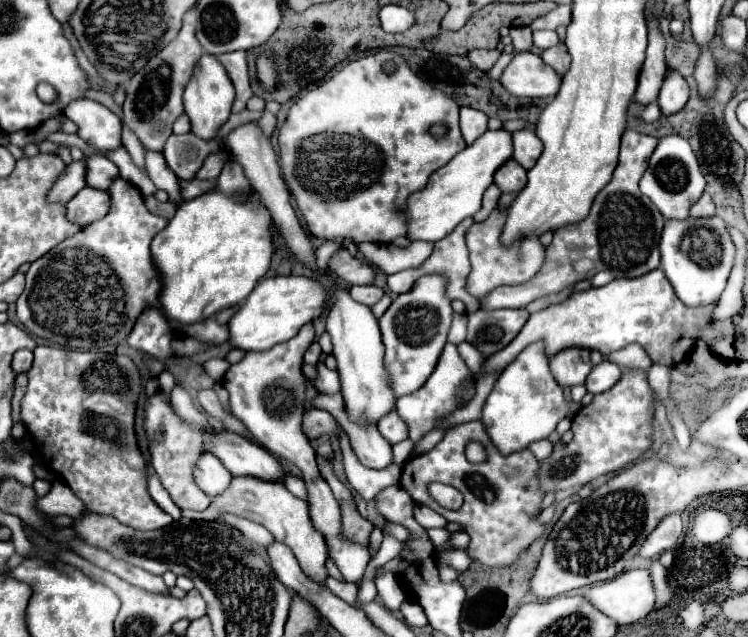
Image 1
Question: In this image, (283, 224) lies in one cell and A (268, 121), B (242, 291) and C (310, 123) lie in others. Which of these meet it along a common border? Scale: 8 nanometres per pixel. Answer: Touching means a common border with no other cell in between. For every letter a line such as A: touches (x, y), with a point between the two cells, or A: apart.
A: touches (262, 131)
B: touches (257, 193)
C: touches (281, 172)

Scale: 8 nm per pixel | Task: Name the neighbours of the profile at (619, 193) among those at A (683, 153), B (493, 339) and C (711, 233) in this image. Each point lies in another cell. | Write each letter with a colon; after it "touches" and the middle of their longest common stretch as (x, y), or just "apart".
A: touches (645, 194)
B: touches (501, 308)
C: touches (659, 244)

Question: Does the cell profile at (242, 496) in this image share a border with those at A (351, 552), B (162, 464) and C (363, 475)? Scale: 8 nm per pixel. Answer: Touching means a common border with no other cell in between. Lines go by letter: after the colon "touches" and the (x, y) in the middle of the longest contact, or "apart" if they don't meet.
A: touches (316, 527)
B: touches (198, 510)
C: apart

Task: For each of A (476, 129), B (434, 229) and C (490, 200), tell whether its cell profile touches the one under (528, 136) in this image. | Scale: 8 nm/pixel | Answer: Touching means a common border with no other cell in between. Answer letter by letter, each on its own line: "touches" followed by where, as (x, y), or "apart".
A: apart
B: touches (512, 145)
C: apart

